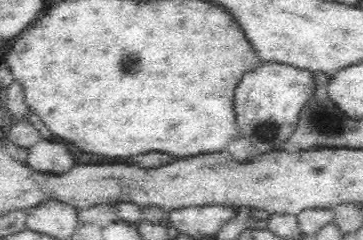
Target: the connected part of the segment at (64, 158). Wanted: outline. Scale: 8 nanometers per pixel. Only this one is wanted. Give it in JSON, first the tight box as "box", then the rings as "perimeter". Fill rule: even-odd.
{"box":[23,141,74,175],"perimeter":[[[41,141],[29,149],[23,163],[31,170],[47,174],[57,175],[74,166],[73,156],[65,150],[63,144]]]}

